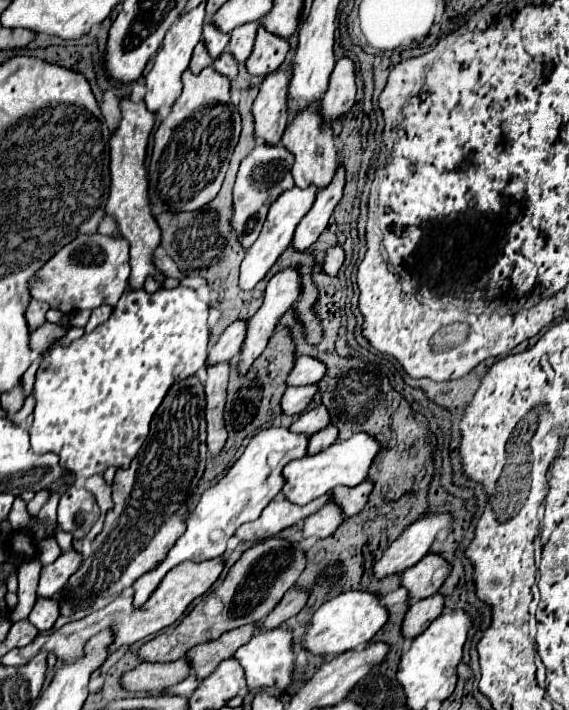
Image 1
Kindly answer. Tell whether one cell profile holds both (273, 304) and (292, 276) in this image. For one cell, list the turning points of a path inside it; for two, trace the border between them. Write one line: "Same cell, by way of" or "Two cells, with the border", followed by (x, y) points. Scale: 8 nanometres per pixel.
Same cell, by way of (289, 292)

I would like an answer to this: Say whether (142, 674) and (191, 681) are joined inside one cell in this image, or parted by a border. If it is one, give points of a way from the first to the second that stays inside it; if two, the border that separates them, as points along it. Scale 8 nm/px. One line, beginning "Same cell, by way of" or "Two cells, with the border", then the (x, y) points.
Two cells, with the border (163, 691), (167, 690), (168, 688), (171, 688), (172, 686), (175, 686), (176, 684), (179, 684), (190, 675)

